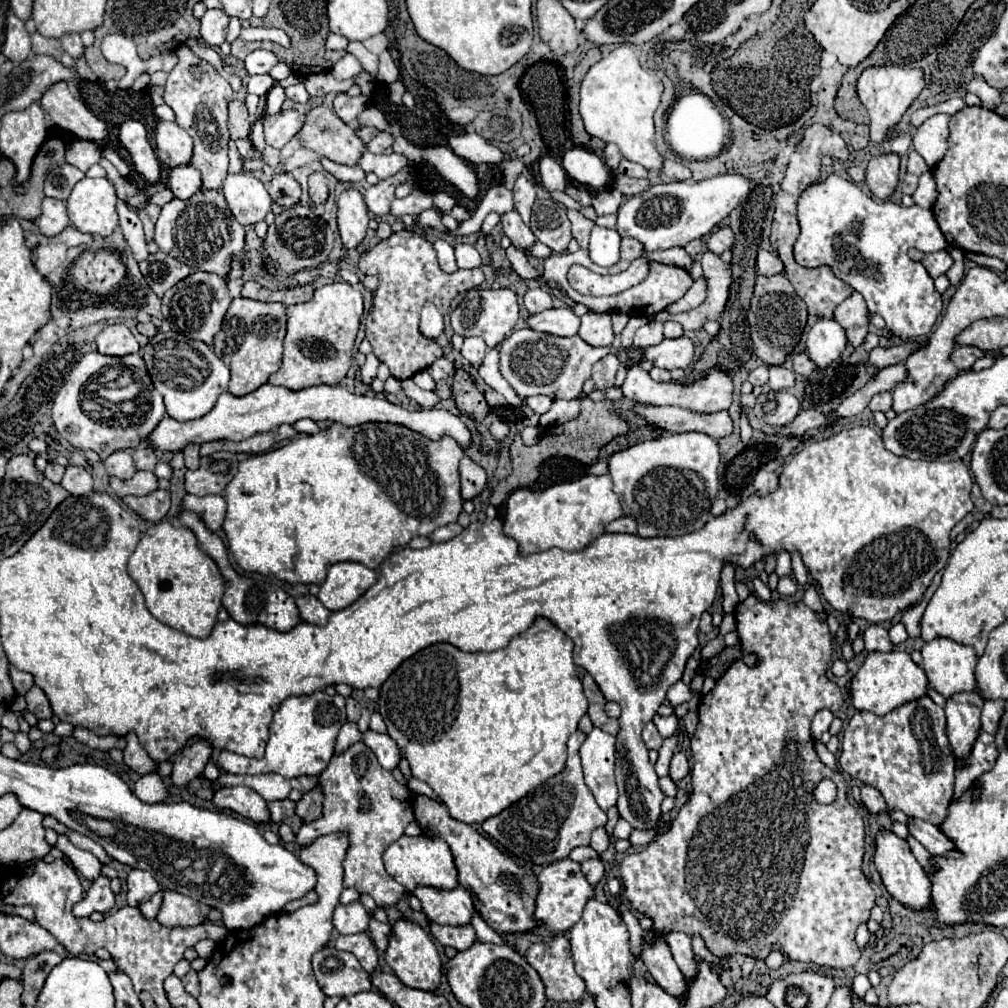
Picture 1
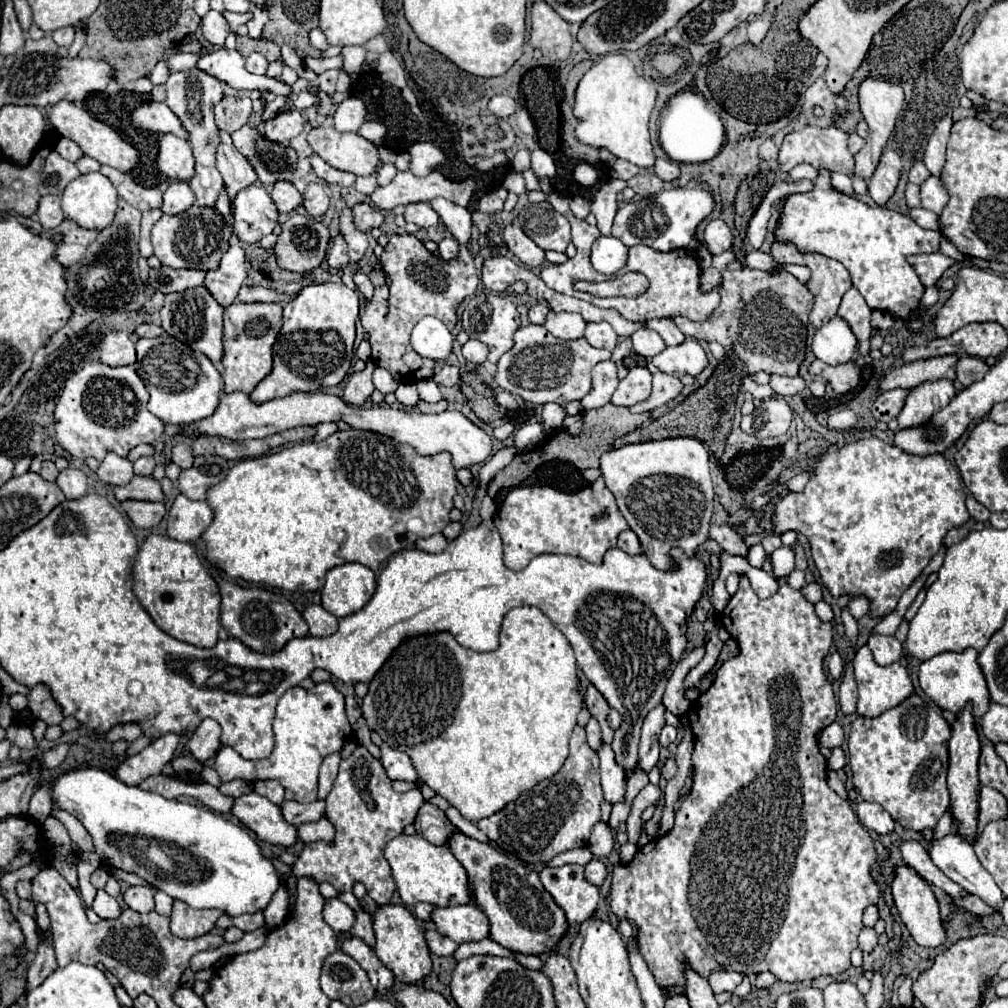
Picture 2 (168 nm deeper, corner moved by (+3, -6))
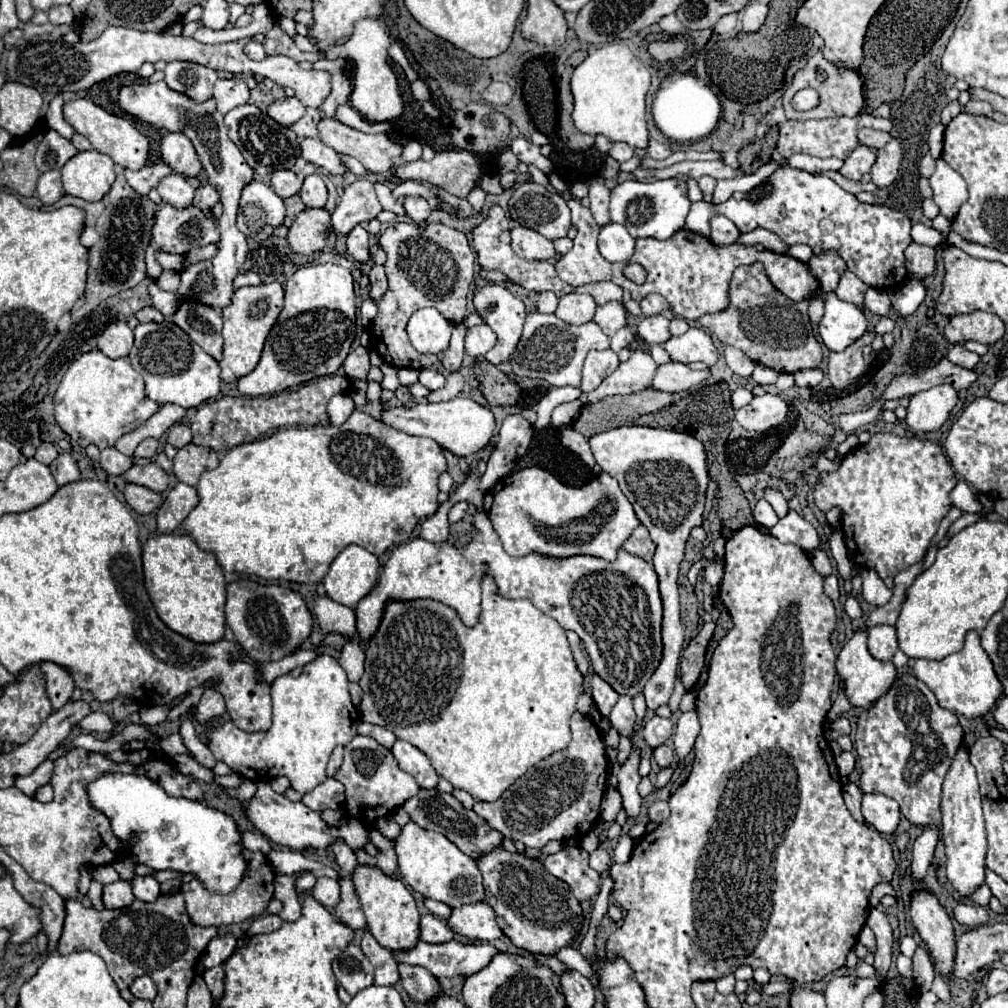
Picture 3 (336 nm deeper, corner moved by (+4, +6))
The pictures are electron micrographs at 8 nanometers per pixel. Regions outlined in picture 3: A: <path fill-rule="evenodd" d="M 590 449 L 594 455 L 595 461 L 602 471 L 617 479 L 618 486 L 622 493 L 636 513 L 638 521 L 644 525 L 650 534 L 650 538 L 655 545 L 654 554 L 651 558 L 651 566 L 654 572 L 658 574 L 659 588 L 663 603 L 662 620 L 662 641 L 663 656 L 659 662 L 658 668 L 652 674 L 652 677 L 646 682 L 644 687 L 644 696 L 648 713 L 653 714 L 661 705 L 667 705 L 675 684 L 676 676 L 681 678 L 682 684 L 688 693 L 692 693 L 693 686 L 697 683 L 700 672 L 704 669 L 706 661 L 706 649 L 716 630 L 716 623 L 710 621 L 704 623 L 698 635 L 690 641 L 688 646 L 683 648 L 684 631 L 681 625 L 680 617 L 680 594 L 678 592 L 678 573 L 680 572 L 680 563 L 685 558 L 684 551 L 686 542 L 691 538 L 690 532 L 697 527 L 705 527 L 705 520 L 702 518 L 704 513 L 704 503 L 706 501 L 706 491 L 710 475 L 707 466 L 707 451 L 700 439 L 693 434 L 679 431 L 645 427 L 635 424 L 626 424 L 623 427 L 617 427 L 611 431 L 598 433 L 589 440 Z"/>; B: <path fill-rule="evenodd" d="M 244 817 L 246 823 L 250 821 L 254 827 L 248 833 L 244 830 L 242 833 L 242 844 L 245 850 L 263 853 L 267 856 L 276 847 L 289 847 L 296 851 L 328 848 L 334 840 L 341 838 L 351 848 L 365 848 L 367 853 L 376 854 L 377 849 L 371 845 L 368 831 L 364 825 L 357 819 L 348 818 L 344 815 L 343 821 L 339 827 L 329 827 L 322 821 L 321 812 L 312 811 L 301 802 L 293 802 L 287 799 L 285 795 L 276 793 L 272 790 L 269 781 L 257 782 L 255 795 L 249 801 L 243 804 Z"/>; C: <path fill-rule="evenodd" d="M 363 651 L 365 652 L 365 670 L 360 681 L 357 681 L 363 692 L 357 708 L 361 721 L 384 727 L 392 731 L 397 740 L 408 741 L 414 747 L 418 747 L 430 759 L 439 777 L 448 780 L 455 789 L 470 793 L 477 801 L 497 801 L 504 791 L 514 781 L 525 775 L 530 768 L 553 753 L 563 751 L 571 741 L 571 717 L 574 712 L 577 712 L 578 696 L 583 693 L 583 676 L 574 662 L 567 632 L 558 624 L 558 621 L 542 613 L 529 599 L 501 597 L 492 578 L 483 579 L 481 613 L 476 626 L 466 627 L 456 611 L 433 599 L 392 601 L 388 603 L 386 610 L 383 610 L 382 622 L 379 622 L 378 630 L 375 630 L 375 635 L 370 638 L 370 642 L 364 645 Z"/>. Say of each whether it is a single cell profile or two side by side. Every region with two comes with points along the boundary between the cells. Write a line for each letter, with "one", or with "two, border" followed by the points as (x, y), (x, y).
A: two, border (683, 648), (678, 657), (679, 675)
B: two, border (253, 830), (263, 834), (274, 845)
C: one

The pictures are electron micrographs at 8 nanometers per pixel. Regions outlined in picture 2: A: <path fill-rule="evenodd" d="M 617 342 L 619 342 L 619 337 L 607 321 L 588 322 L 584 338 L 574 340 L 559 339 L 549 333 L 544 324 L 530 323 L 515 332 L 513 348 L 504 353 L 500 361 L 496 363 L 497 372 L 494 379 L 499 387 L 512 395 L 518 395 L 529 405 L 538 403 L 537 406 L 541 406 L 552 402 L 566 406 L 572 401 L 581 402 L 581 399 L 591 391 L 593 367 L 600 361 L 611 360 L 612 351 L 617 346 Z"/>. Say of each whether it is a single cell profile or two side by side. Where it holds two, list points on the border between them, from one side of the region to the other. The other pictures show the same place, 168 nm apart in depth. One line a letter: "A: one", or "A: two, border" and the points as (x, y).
A: two, border (583, 338), (597, 347), (608, 348), (611, 351)

